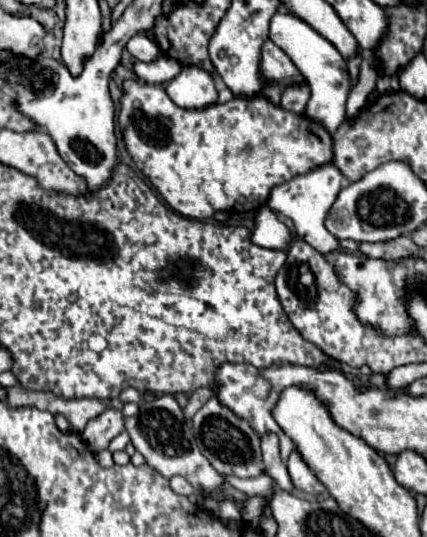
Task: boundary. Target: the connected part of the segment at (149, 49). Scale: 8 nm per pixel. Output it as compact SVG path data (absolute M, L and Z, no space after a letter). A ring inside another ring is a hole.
M136 35L128 41L126 49L130 51L130 55L138 61L144 61L144 63L150 63L150 61L156 61L160 57L160 49L158 45L146 37L146 35Z

